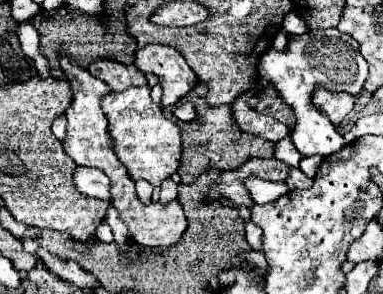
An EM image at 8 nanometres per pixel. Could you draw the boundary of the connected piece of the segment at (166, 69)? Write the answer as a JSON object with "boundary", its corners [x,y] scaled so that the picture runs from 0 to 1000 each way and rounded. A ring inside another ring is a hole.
{"boundary":[[[389,150],[358,170],[347,218],[352,231],[363,231],[363,245],[373,252],[394,245],[415,265],[415,286],[426,299],[420,361],[452,361],[514,286],[509,245],[483,218],[473,184],[446,156]]]}

